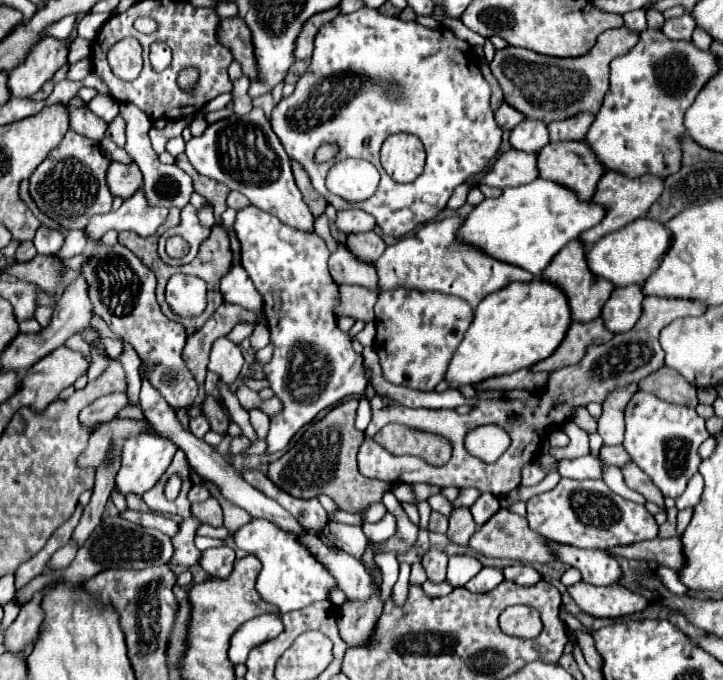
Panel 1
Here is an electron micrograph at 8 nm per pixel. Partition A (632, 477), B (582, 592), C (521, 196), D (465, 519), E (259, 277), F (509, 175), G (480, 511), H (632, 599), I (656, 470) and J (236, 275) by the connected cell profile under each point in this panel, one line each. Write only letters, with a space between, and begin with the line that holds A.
A
B H
C
D
E
F
G
I
J

